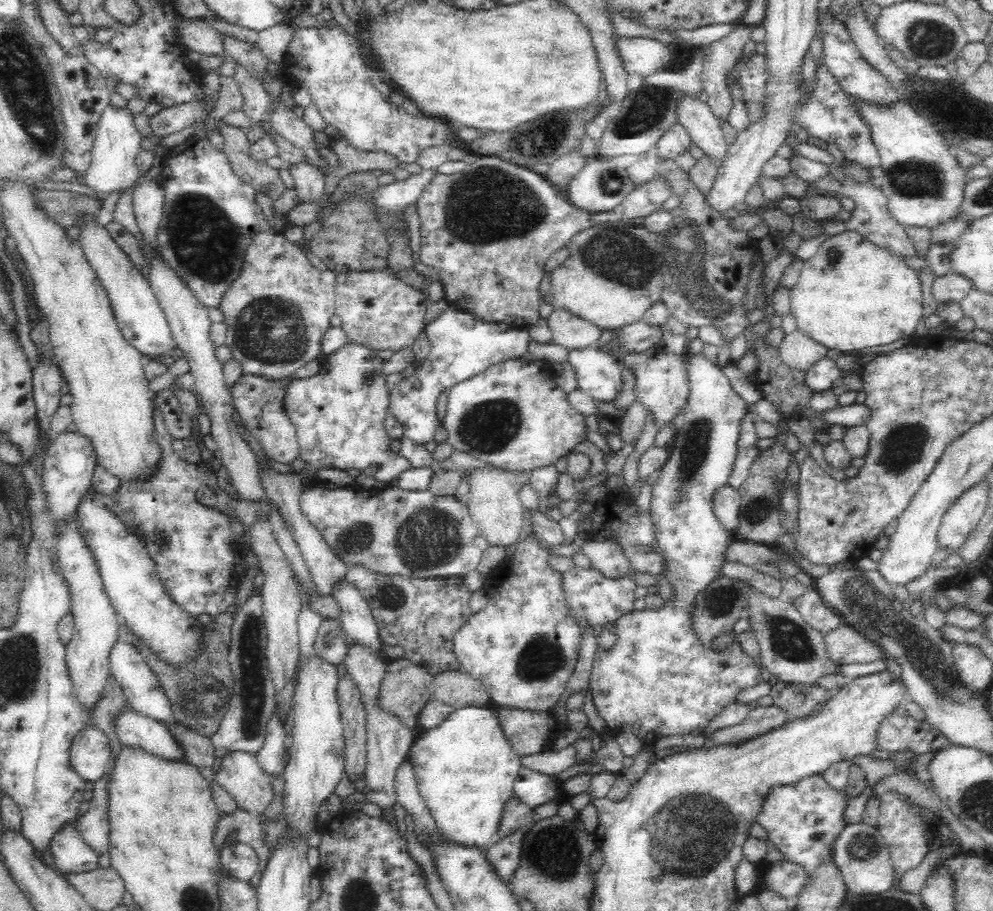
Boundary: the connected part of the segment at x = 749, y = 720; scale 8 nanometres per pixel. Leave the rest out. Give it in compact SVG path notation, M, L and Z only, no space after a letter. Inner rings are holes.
M773 704L770 706L758 705L748 711L748 716L736 726L720 728L712 734L708 734L708 741L716 744L737 743L751 739L752 737L772 732L787 721L786 711L782 707Z

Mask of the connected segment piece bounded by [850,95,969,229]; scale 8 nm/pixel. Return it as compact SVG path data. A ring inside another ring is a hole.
M852 95L854 105L858 107L858 113L870 127L873 143L876 145L884 176L878 185L887 198L887 207L892 218L904 226L917 226L920 228L933 229L934 227L946 222L957 212L957 208L962 204L965 184L969 181L964 175L963 166L957 161L950 147L946 145L944 135L938 133L936 126L932 125L927 119L918 115L918 112L911 104L898 102L890 106L877 106L863 102L862 99Z

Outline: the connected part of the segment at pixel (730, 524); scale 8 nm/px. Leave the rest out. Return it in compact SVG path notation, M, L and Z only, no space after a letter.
M729 484L722 486L712 498L712 509L714 509L716 519L728 533L733 535L738 532L740 505L740 492L737 489L732 489Z

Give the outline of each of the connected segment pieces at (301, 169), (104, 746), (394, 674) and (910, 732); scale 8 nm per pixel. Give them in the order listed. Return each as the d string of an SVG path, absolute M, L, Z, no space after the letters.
M296 163L287 165L294 178L295 188L300 203L312 203L324 192L324 173L316 166Z
M90 725L74 736L69 746L69 761L80 778L94 782L106 775L111 762L107 735Z
M406 657L388 660L387 671L379 688L377 706L389 714L395 714L413 733L418 726L418 714L433 698L433 684L433 674Z
M900 703L878 728L877 748L887 752L910 749L916 756L950 746L949 740L926 720L911 717Z

